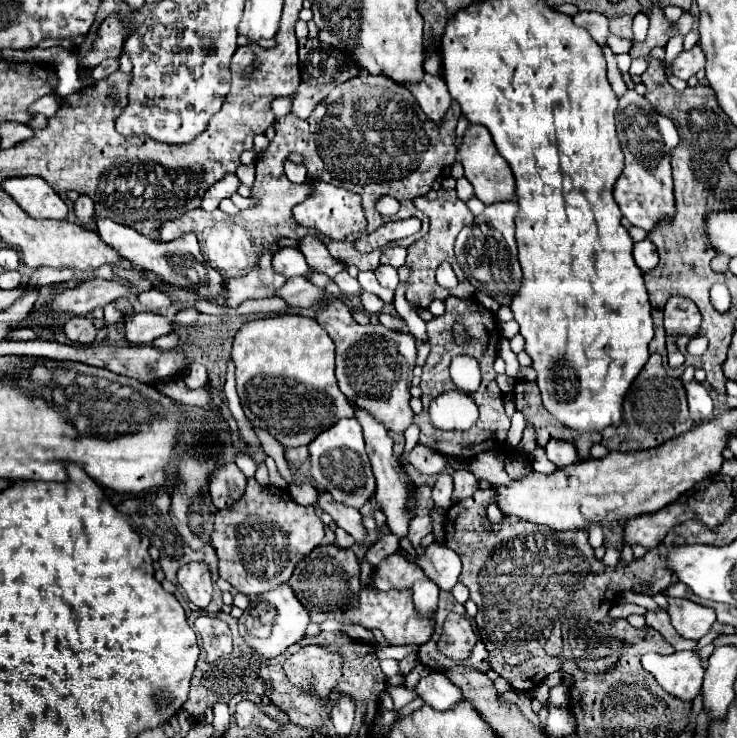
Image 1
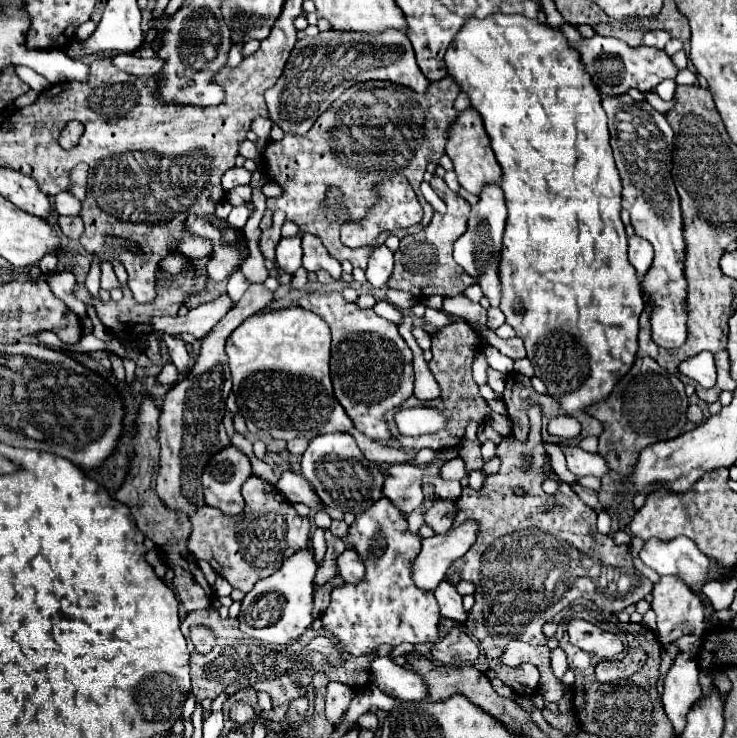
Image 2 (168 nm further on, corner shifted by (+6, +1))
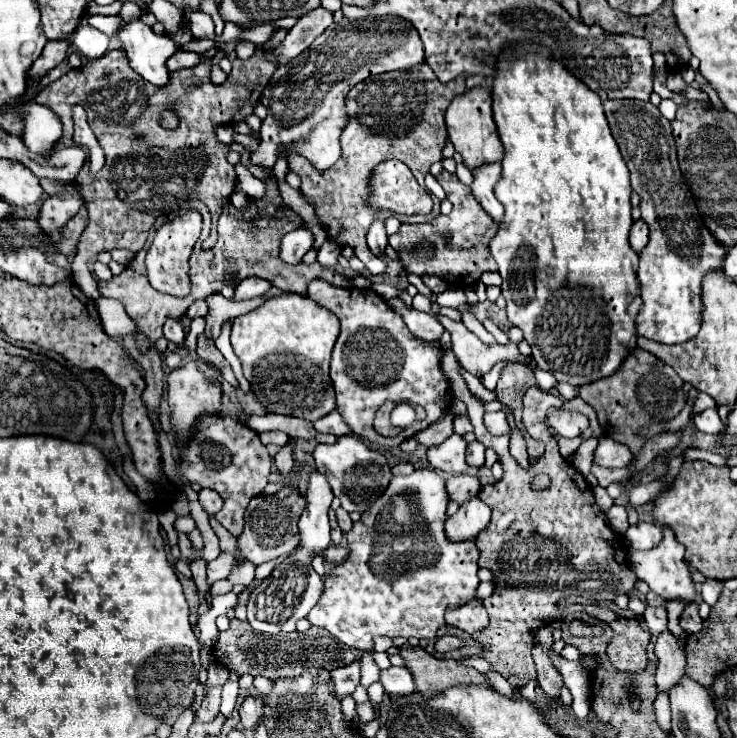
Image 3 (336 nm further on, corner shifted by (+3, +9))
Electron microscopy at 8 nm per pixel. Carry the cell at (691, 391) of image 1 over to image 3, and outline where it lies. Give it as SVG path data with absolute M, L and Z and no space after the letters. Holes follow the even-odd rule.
M705 409L697 415L693 415L693 423L703 433L711 433L711 435L721 433L721 419L717 415L717 409Z

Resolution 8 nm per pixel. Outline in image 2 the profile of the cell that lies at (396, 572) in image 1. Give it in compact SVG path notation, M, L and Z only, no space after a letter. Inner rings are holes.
M348 547L348 549L336 559L336 563L338 563L338 573L340 573L340 577L342 577L344 581L348 581L348 583L360 579L362 573L364 573L364 565L362 565L360 557L354 553L352 547Z

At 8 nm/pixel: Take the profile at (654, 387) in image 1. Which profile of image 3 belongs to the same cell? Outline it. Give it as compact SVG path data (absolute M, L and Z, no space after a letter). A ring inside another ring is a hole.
M635 349L623 361L619 371L613 373L611 377L605 377L595 383L579 387L579 397L595 409L603 435L607 435L607 437L615 439L617 443L623 443L631 449L633 459L629 463L629 469L637 461L637 455L641 453L641 449L645 445L645 437L641 435L641 429L649 427L653 423L671 421L687 405L681 377L669 365L665 365L661 359L653 357L653 353L643 351L643 349Z

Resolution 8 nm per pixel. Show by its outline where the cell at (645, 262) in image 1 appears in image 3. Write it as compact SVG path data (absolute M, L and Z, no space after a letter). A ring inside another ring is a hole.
M635 221L633 227L631 227L631 233L629 233L629 243L633 247L633 251L641 253L645 249L645 245L649 243L649 229L647 229L647 223L645 221Z

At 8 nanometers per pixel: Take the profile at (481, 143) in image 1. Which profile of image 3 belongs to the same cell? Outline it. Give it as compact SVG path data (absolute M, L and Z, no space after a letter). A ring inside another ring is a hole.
M475 87L467 93L453 99L445 113L445 125L451 143L455 145L455 151L461 153L463 163L473 171L481 165L489 163L501 163L503 159L503 145L499 141L495 121L491 115L491 91L489 87Z

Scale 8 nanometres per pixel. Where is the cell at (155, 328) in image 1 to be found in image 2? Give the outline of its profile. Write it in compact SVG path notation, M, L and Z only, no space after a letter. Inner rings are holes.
M226 293L210 303L190 309L186 317L158 317L158 321L154 321L154 329L166 335L190 333L196 339L202 339L232 307L234 307L234 301Z

